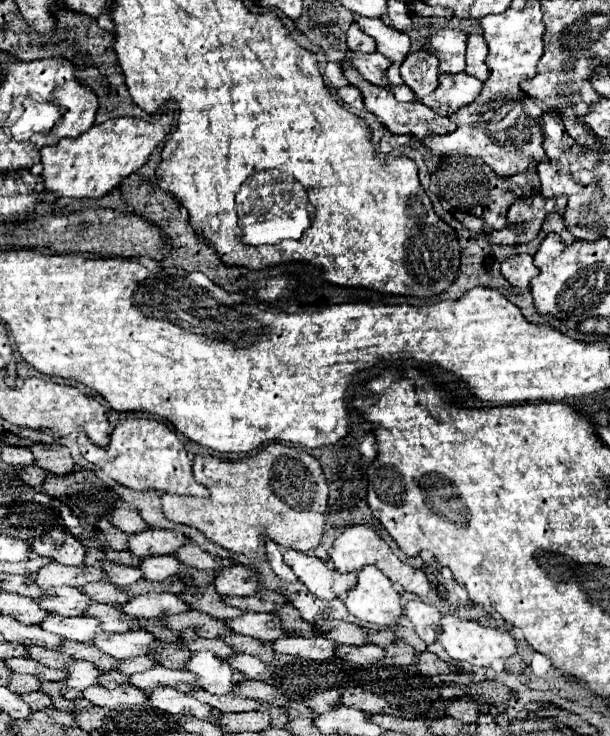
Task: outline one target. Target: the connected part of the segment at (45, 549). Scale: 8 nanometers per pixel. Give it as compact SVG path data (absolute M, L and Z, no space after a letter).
M52 530L44 536L38 536L30 540L30 546L36 554L50 556L60 564L70 564L70 566L84 564L84 556L86 556L84 544L64 530Z

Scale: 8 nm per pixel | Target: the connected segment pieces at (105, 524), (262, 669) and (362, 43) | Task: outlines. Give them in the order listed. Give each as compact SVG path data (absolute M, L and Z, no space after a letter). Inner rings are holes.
M106 518L98 520L96 522L98 530L104 534L104 538L108 540L108 544L114 548L114 550L126 550L128 546L128 534L126 532L120 532L116 526L112 526Z
M238 654L234 660L230 660L230 666L234 670L242 672L246 678L252 678L252 680L270 680L270 678L274 678L274 666L262 664L262 660L258 660L256 656Z
M352 22L348 28L348 48L356 50L356 52L374 52L376 44L374 44L372 36L360 32L360 26L356 22Z

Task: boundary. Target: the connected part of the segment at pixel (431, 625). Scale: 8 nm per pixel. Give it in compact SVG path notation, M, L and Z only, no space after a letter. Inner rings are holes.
M414 598L414 600L408 600L406 602L406 608L404 608L408 620L414 624L418 636L424 640L424 642L434 642L436 638L436 628L438 628L438 622L440 622L440 612L436 606L420 600L420 598Z

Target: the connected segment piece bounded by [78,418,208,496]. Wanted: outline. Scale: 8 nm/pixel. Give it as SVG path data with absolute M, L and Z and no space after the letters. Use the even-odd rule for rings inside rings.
M126 418L114 428L108 448L92 444L84 432L78 434L78 446L82 456L102 468L116 482L134 490L160 490L184 496L208 496L206 486L198 484L192 476L192 462L186 454L184 442L164 422L152 418Z

